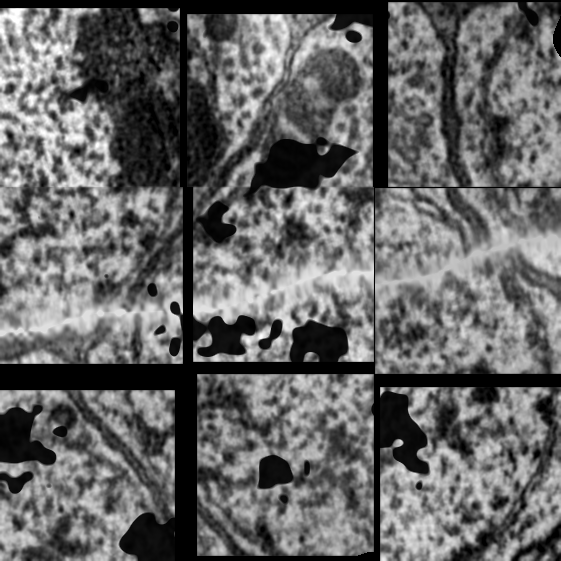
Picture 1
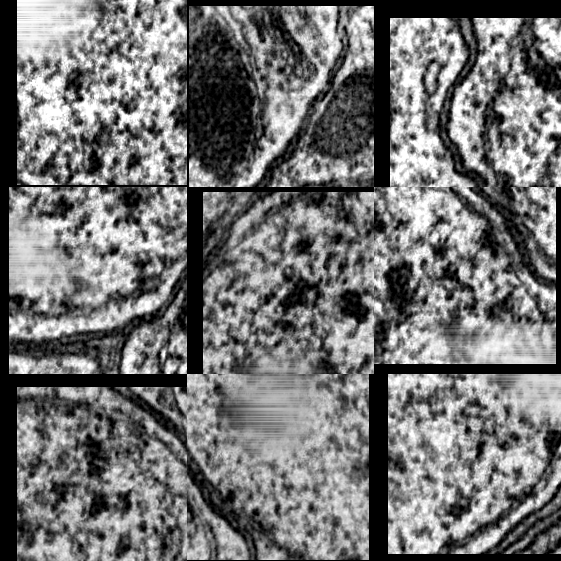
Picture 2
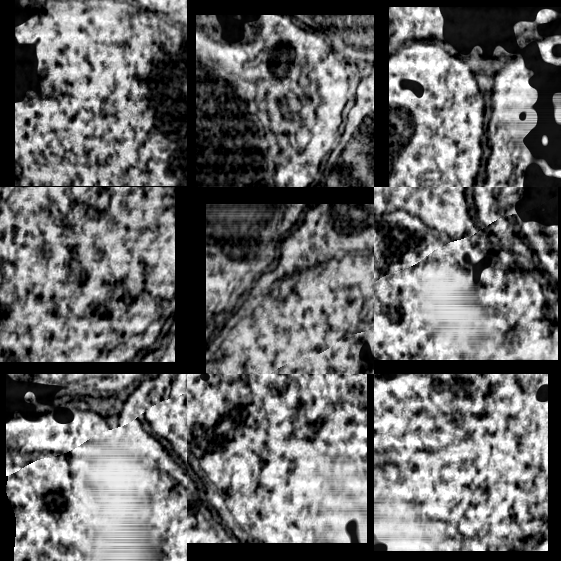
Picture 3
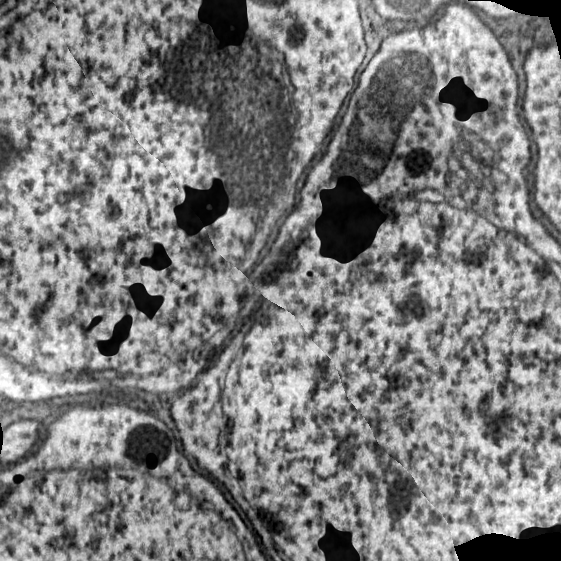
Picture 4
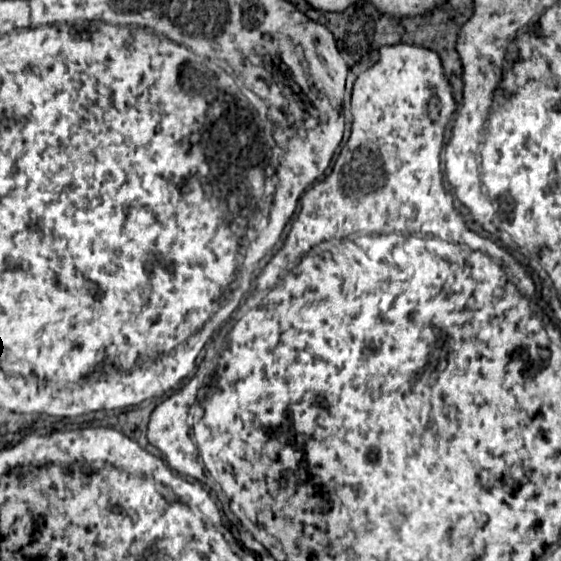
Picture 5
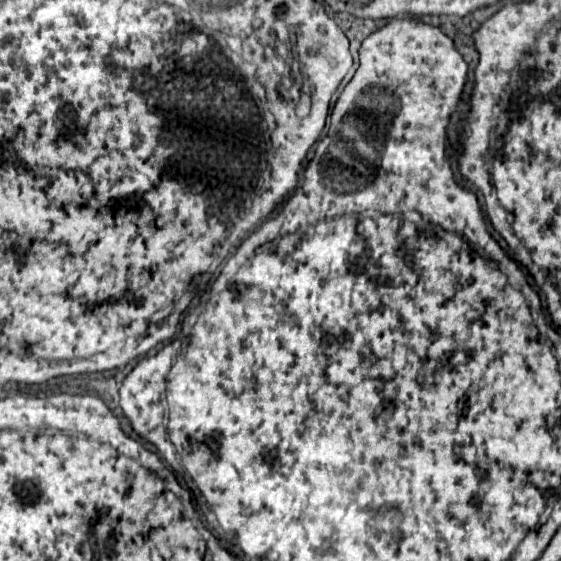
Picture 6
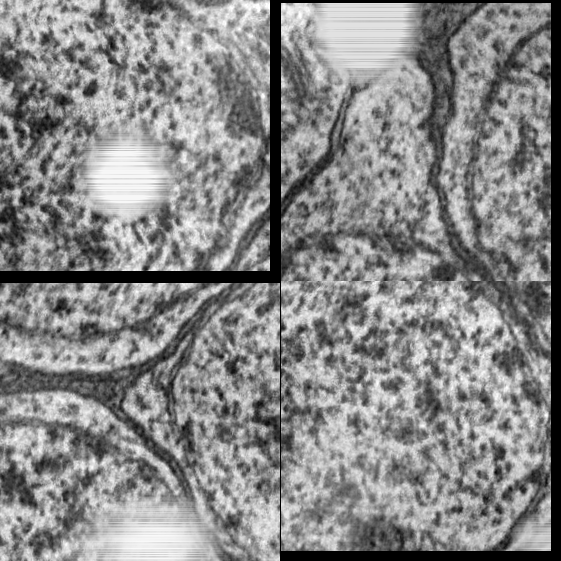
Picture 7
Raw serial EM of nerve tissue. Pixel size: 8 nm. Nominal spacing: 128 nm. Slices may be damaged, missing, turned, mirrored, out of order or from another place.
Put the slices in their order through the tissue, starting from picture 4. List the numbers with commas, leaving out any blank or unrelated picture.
4, 1, 3, 6, 2, 5, 7

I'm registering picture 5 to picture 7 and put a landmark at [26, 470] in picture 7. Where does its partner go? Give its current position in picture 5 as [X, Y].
[59, 513]

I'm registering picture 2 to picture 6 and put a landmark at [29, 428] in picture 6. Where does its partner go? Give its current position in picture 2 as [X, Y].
[37, 398]

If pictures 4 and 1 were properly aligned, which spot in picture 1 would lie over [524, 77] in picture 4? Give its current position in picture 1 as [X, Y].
[462, 59]

